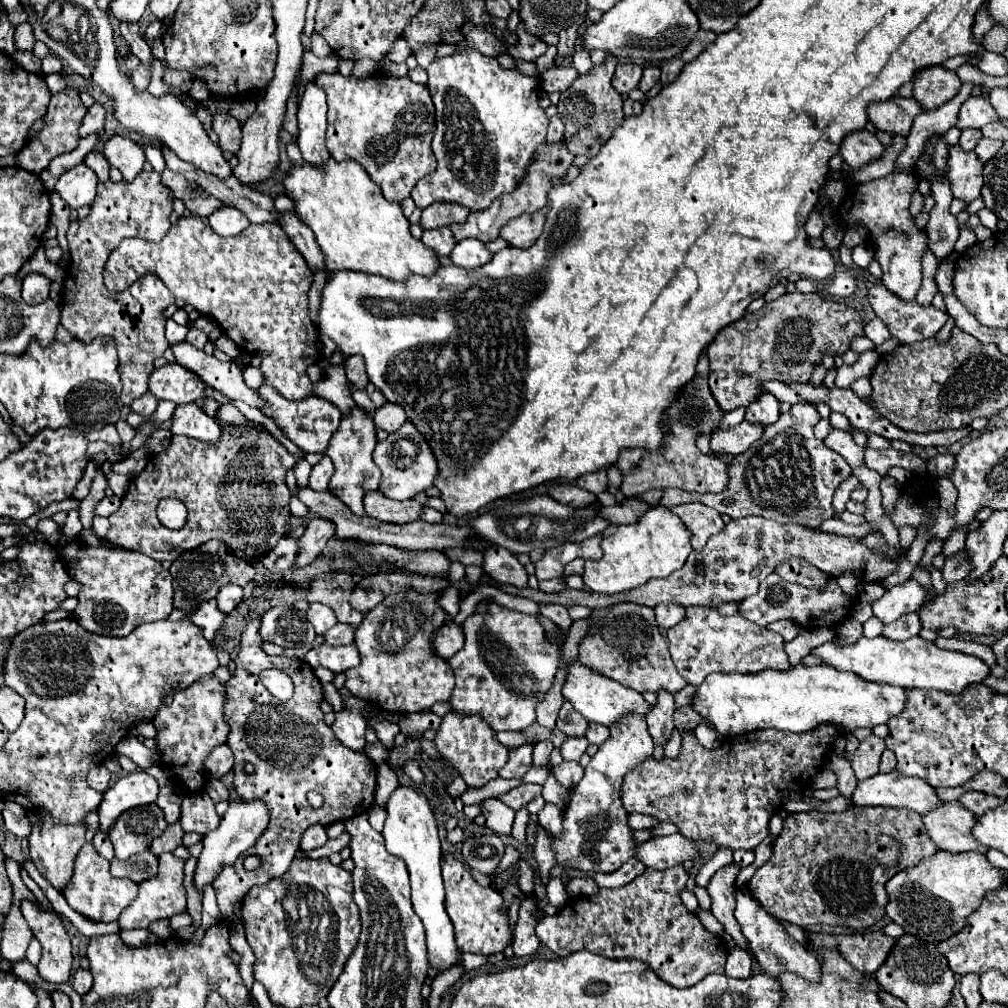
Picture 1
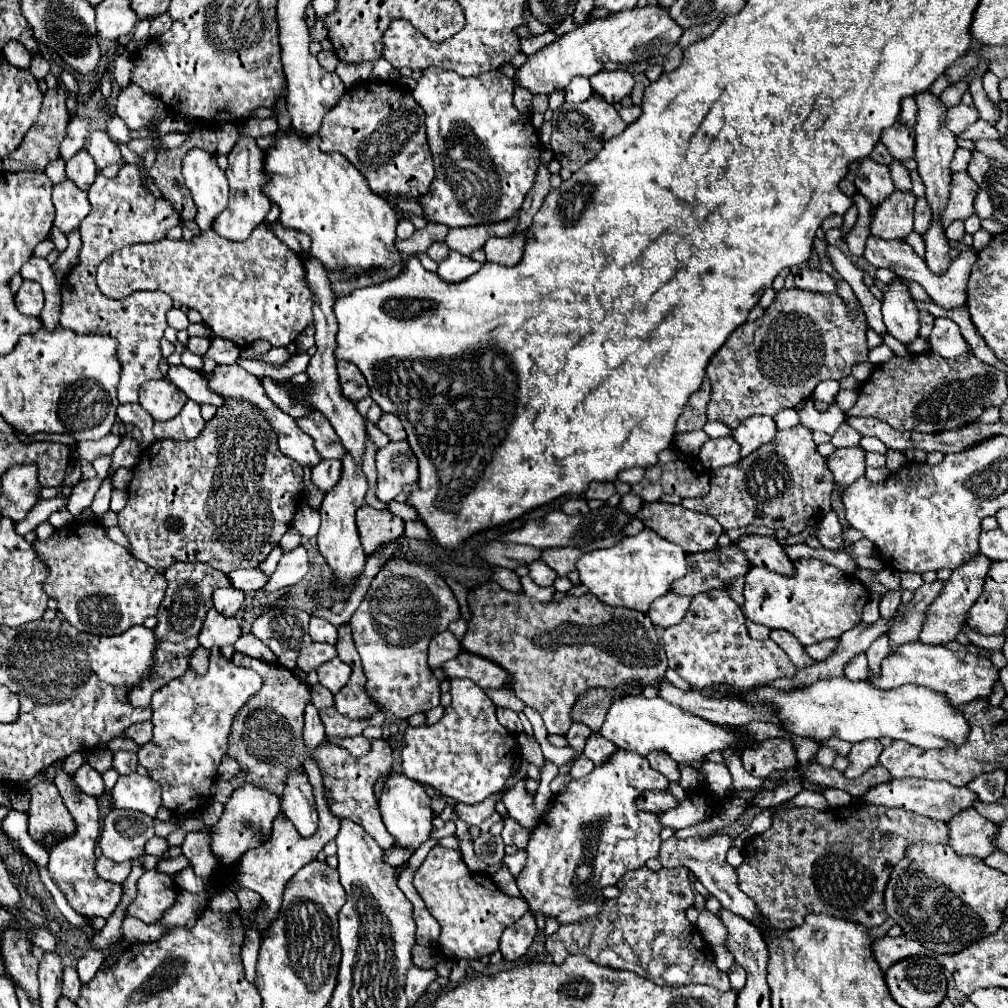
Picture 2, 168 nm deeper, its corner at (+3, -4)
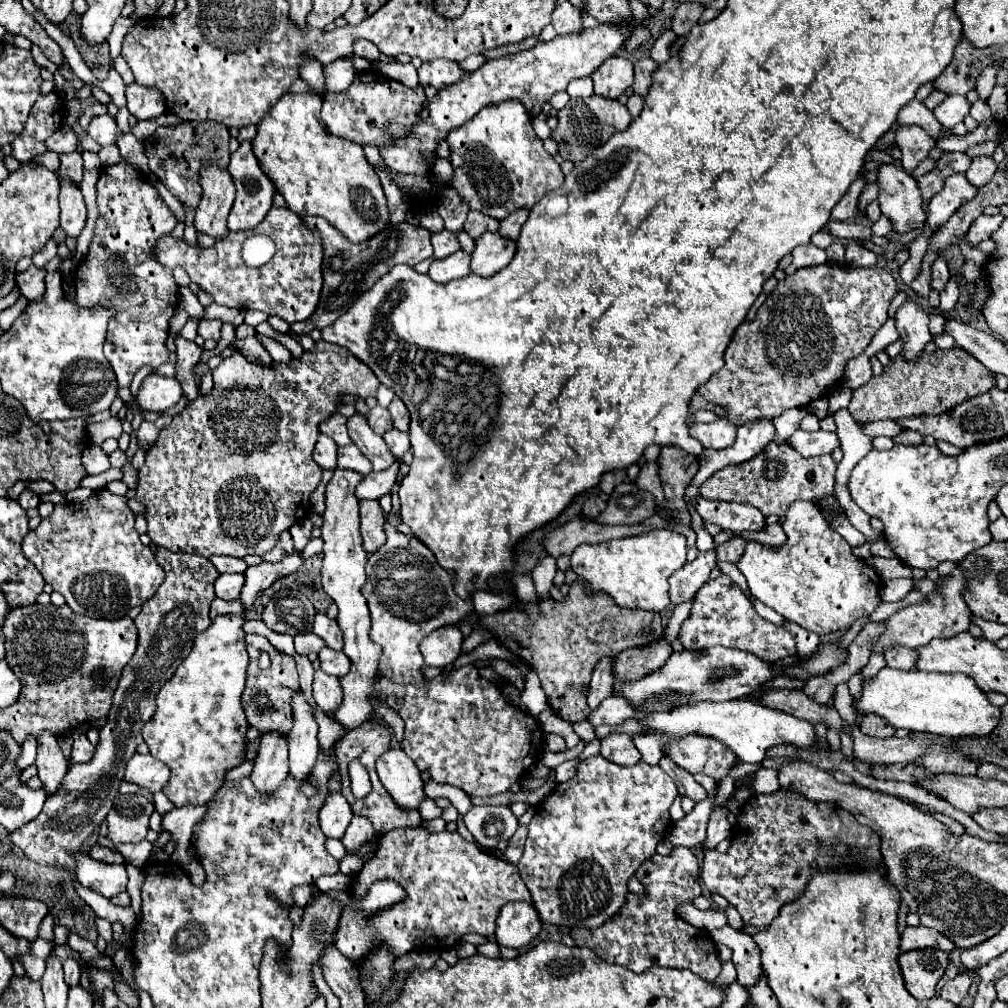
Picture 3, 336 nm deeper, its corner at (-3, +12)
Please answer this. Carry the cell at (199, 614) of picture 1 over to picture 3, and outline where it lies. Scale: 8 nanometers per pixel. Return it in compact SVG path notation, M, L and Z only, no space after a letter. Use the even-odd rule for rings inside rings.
M214 598L212 600L212 610L210 610L210 618L214 620L216 616L226 616L226 614L242 614L244 608L238 600L234 602L226 602L226 600L220 600L220 598Z

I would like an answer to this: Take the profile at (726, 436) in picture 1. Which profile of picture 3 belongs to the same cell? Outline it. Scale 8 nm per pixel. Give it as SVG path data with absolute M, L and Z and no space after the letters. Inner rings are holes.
M716 420L710 424L696 422L690 426L690 434L702 442L704 448L712 450L722 450L728 448L734 442L736 436L736 426L730 424L728 420Z

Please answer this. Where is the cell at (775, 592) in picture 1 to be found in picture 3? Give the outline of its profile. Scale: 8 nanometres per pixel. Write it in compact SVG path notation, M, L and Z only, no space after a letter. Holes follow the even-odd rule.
M796 500L786 512L788 542L780 550L762 548L750 542L736 564L748 580L750 594L774 608L786 620L800 624L816 634L830 634L850 628L854 620L872 614L880 600L882 578L874 568L856 558L842 536L826 524L826 518L814 502Z

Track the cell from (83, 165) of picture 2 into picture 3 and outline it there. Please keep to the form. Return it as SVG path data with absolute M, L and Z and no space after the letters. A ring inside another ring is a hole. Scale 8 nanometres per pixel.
M70 152L70 154L62 154L60 156L60 170L58 174L60 176L66 176L70 180L74 180L76 184L82 182L82 174L84 174L84 168L82 168L82 156L80 152Z

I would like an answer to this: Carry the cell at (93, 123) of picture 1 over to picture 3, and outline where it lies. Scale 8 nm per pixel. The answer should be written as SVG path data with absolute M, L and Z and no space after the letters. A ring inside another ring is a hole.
M62 124L62 128L58 128L58 132L50 136L50 140L46 140L46 146L48 150L54 150L58 154L74 152L78 146L78 136L70 124Z

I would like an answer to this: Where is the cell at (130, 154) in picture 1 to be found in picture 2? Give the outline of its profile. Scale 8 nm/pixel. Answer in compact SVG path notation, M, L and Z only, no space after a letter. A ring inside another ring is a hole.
M104 130L90 132L86 150L88 150L88 154L92 156L92 160L98 168L106 168L106 164L112 164L114 160L120 160L118 146L110 140L110 136Z

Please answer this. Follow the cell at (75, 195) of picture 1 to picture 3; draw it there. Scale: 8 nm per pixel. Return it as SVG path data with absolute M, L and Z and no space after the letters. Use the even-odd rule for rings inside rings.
M60 182L60 226L68 236L78 236L86 222L86 204L78 184Z

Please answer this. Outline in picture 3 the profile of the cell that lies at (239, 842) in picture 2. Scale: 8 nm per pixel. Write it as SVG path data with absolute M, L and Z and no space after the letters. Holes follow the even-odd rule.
M276 732L264 734L260 738L258 756L254 760L254 770L250 780L262 794L270 794L282 786L282 780L288 778L288 746L282 736Z

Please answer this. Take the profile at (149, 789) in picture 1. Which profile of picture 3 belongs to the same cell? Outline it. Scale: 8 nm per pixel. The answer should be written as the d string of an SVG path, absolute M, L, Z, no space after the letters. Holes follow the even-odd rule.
M134 754L126 764L124 780L148 790L150 794L156 794L168 784L170 768L150 754L148 756Z

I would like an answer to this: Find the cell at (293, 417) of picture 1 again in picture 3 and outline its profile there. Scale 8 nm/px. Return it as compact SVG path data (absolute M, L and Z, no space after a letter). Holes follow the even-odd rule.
M340 414L330 416L330 420L324 420L320 424L320 432L328 434L338 446L348 446L352 442L346 428L346 416L340 416Z

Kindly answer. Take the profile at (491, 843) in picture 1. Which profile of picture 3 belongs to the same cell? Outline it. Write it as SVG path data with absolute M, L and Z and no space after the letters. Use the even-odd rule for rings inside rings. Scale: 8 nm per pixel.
M474 806L464 816L466 828L486 848L496 848L500 840L512 838L518 820L508 806Z

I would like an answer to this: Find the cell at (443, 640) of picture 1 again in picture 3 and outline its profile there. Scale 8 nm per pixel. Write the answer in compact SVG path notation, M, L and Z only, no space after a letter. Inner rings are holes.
M456 624L438 628L430 636L426 636L420 644L420 650L424 654L426 664L442 668L442 666L454 662L460 654L462 640L464 640L464 636Z

